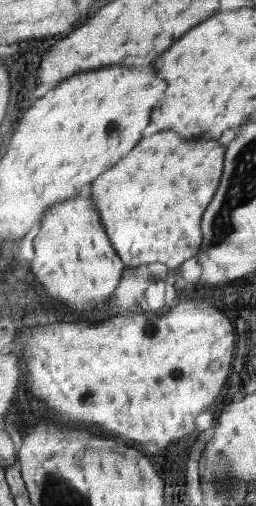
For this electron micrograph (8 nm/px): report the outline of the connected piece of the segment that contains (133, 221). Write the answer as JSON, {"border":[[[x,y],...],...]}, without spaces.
{"border":[[[162,131],[152,137],[142,139],[142,143],[126,157],[121,159],[106,175],[102,174],[93,183],[91,195],[102,213],[102,223],[106,223],[108,235],[122,255],[124,263],[130,268],[137,268],[148,263],[163,263],[168,268],[180,267],[188,259],[198,256],[201,251],[204,233],[202,218],[218,191],[222,169],[224,169],[224,145],[218,140],[186,141],[176,131]]]}

